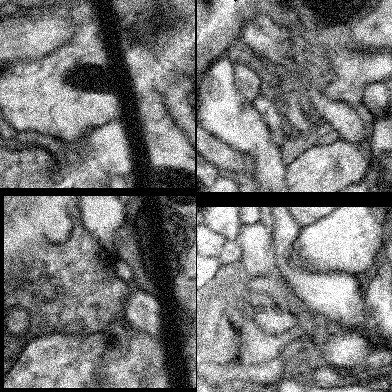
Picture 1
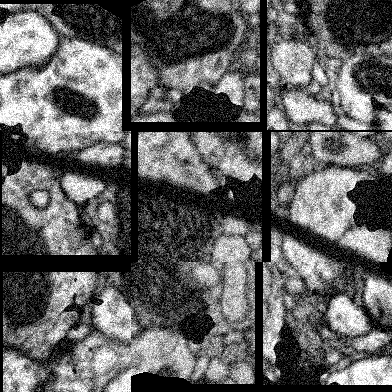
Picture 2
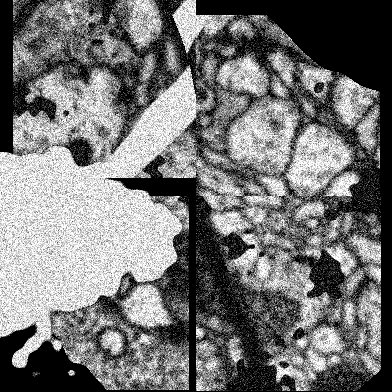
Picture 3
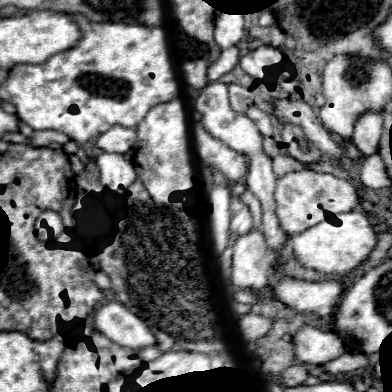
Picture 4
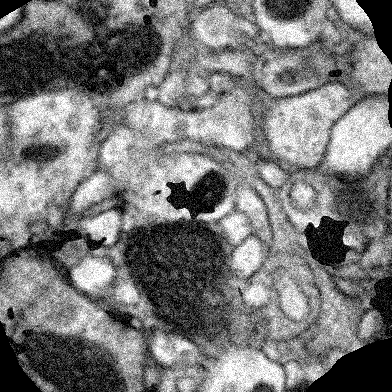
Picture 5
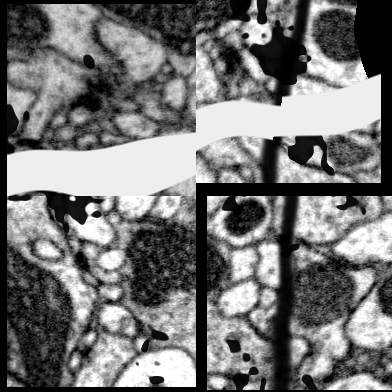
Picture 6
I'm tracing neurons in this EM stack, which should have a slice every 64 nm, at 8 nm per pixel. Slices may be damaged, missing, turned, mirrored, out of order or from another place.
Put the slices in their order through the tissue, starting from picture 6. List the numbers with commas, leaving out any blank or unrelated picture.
6, 5, 2, 4, 1, 3

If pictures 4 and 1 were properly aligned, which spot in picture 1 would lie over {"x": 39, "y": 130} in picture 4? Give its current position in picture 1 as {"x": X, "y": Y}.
{"x": 20, "y": 130}

